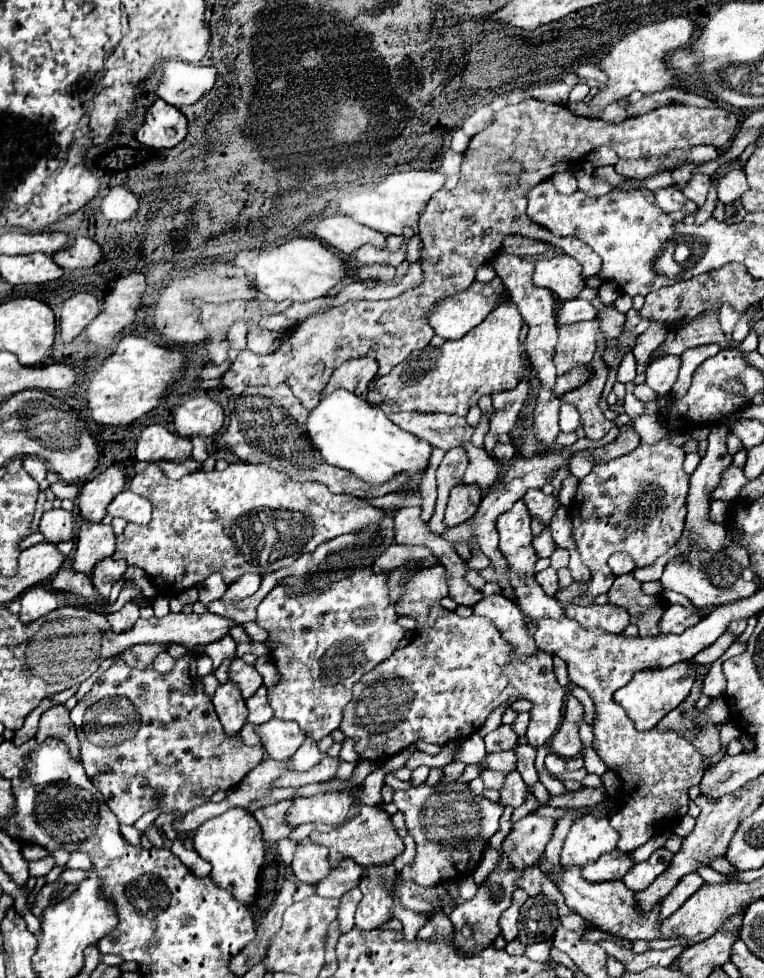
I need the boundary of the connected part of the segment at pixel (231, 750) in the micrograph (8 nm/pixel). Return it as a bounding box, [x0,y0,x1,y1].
[71,651,265,825]

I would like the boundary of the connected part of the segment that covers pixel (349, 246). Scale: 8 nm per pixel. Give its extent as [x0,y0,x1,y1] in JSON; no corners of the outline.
[311,215,387,253]

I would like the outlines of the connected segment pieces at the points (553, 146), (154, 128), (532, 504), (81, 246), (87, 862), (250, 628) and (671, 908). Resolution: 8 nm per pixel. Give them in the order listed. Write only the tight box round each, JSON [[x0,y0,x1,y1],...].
[[223,99,739,409],[135,99,187,149],[523,489,559,519],[53,237,103,269],[67,853,91,869],[243,623,267,643],[661,873,705,919]]

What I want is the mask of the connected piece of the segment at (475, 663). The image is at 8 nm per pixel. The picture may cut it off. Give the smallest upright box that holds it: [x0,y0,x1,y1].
[339,563,565,761]

